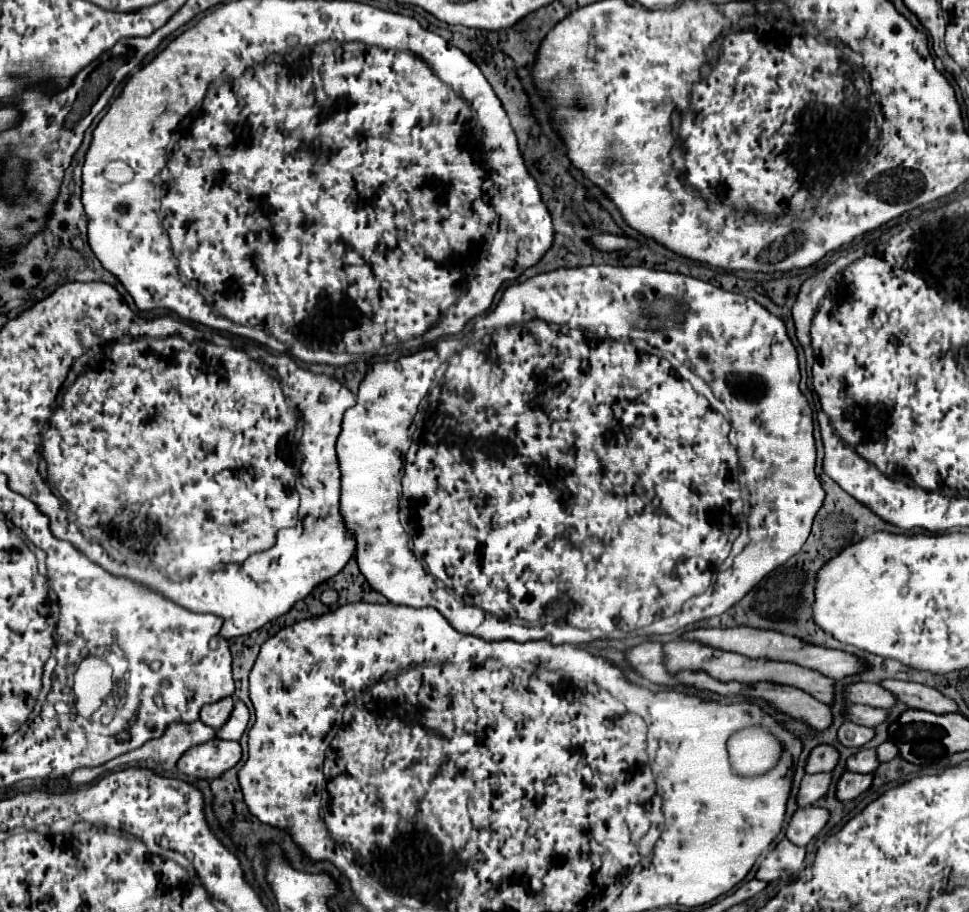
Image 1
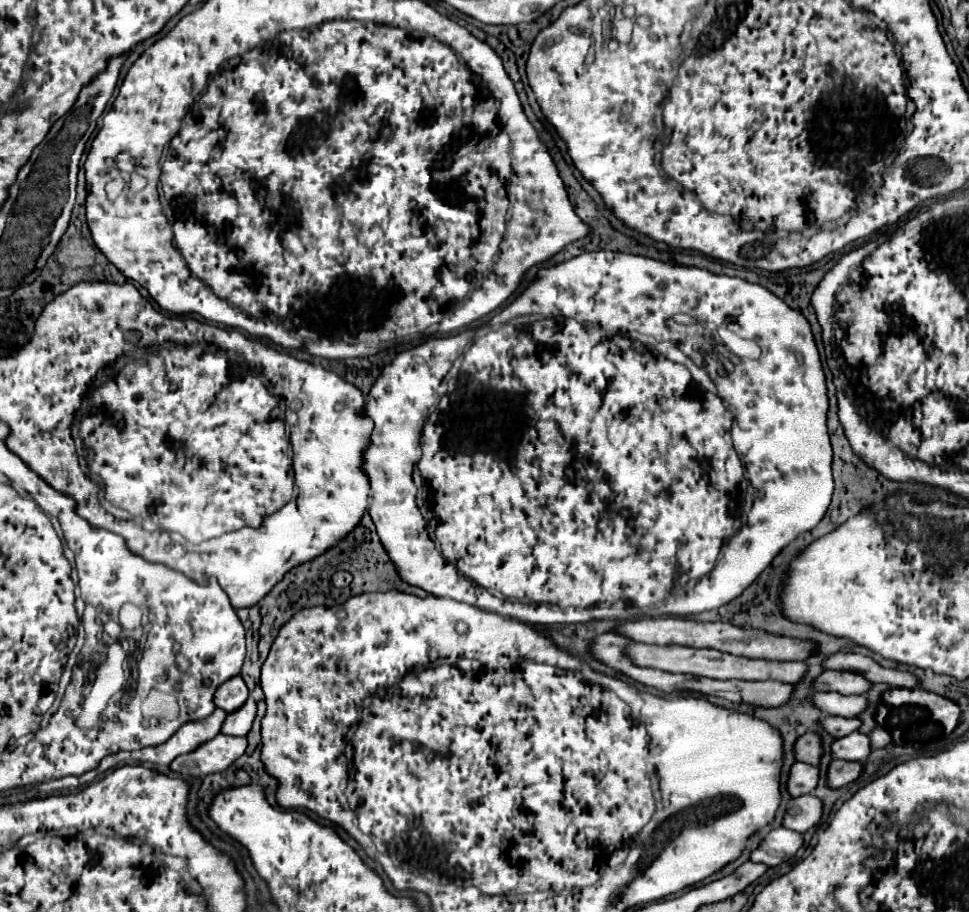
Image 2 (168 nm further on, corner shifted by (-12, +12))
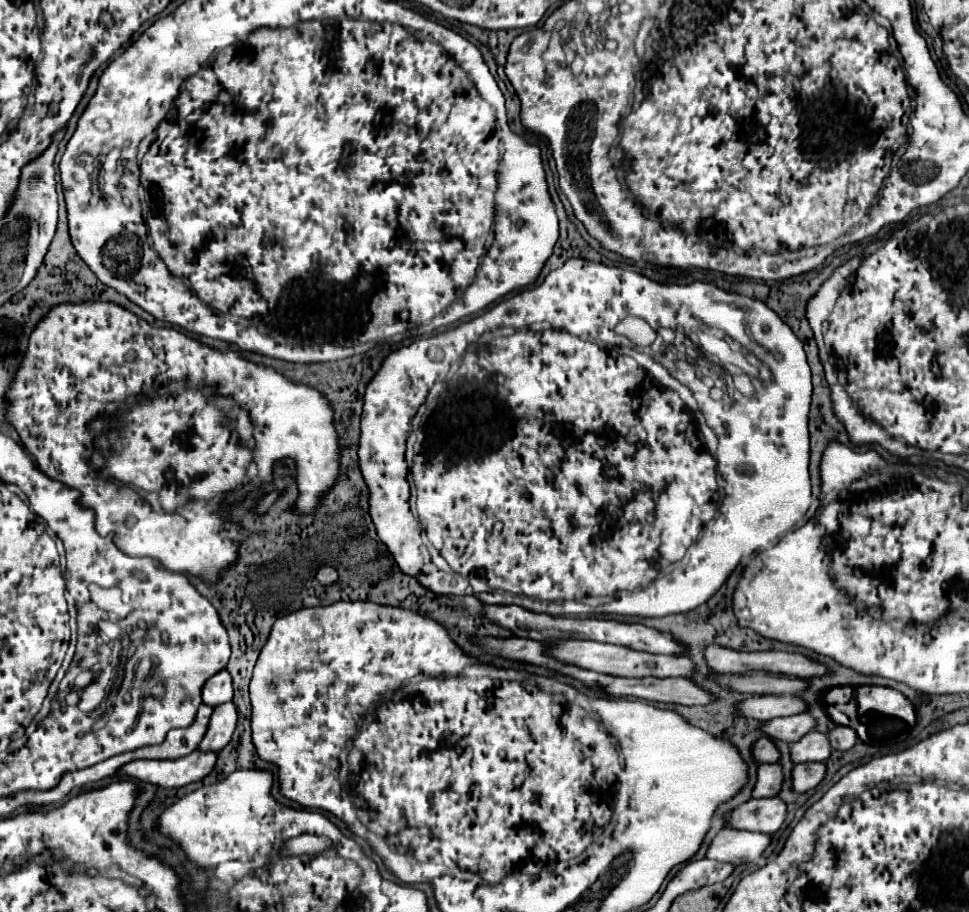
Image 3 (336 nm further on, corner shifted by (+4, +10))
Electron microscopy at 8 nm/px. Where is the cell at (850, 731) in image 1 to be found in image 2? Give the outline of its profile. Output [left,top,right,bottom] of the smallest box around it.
[820,717,862,737]

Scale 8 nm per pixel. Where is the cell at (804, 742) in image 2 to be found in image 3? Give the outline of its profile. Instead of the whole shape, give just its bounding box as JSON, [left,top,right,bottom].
[752,737,780,763]

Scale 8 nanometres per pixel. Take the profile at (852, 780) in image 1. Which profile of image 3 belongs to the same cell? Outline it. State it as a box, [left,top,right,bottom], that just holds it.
[792,763,826,793]

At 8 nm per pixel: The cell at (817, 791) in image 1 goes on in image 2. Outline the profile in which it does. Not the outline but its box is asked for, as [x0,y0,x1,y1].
[788,763,820,797]

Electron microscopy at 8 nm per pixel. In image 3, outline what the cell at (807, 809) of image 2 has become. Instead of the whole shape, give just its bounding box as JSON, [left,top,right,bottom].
[726,797,786,833]

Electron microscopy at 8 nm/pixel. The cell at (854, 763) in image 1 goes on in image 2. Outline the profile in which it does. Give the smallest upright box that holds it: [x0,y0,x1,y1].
[832,733,872,761]

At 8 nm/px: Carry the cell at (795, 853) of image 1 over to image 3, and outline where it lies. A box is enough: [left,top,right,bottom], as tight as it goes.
[706,827,770,865]

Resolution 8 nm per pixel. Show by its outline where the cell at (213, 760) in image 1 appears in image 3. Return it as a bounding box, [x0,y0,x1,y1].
[116,751,216,789]

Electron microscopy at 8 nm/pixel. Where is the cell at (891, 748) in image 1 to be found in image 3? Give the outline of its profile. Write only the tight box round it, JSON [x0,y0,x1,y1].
[828,725,856,751]

